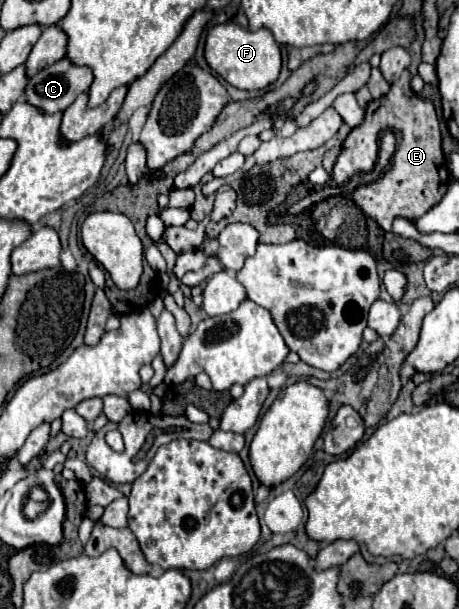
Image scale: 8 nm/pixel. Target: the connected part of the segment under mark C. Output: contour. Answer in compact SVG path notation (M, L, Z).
M60 59L30 77L24 89L24 101L38 107L42 113L60 113L70 107L90 83L92 71L88 67L76 67L68 59Z

